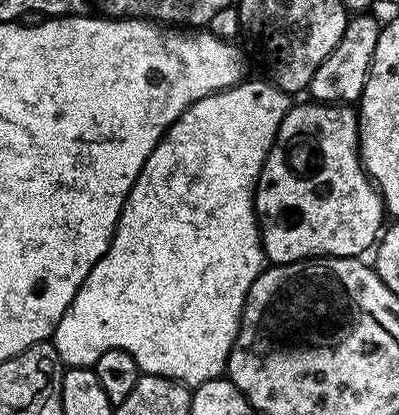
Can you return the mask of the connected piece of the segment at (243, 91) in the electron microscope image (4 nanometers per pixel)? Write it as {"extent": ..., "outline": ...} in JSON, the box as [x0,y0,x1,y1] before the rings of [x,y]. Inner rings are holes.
{"extent":[50,80,294,388],"outline":[[[241,80],[228,90],[220,90],[193,102],[162,136],[154,152],[150,152],[150,160],[146,160],[142,172],[138,172],[138,180],[129,192],[128,199],[124,201],[108,251],[102,256],[102,260],[98,260],[98,264],[94,264],[94,268],[90,268],[90,276],[86,276],[82,288],[78,288],[70,308],[66,308],[62,320],[58,320],[56,331],[52,333],[50,345],[58,352],[65,367],[92,368],[95,367],[98,356],[102,356],[102,352],[125,350],[130,352],[130,356],[134,356],[143,373],[173,378],[175,382],[183,382],[189,388],[219,378],[227,371],[228,357],[240,327],[240,317],[244,311],[244,301],[250,292],[250,284],[254,284],[256,277],[266,269],[264,247],[260,241],[260,224],[256,217],[256,185],[266,156],[276,139],[278,128],[294,105],[293,99],[285,90],[278,89],[271,81],[263,81]]]}

